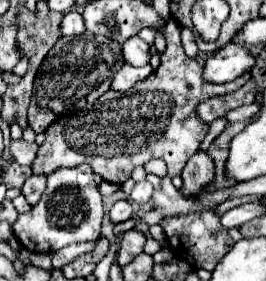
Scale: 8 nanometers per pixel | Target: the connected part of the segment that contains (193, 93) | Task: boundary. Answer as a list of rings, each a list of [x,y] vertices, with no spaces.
[[[168,19],[164,25],[166,49],[162,53],[160,67],[132,89],[120,93],[110,89],[90,109],[62,115],[46,129],[46,139],[38,149],[38,157],[32,163],[34,173],[52,173],[60,167],[76,167],[80,163],[92,165],[94,173],[102,179],[122,185],[130,179],[130,173],[148,163],[150,159],[164,159],[168,165],[168,177],[182,173],[188,157],[192,157],[208,133],[208,125],[200,123],[194,109],[200,101],[226,95],[240,89],[250,73],[240,75],[236,81],[216,85],[204,83],[202,66],[188,57],[180,43],[180,25]]]

